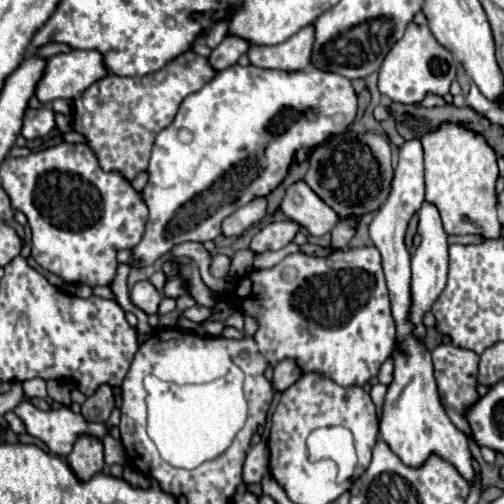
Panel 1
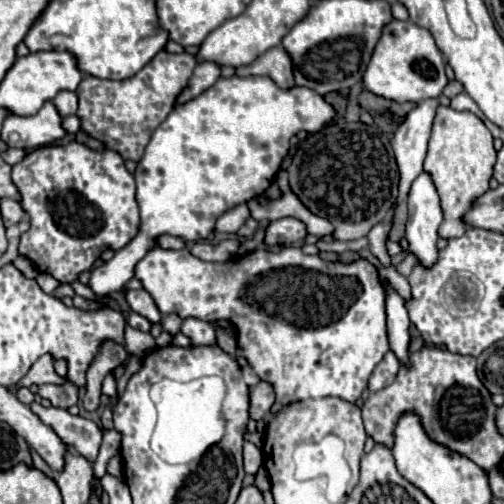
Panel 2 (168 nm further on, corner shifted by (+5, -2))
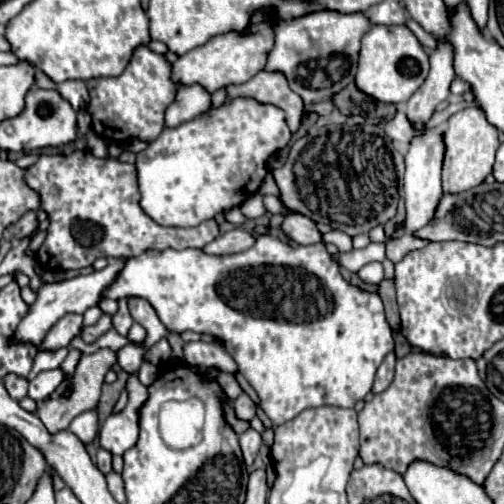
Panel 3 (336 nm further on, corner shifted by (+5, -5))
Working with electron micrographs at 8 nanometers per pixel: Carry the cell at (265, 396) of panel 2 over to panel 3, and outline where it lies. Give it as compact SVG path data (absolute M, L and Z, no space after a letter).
M242 393L238 399L234 399L234 411L240 419L250 421L256 415L256 403L246 393Z

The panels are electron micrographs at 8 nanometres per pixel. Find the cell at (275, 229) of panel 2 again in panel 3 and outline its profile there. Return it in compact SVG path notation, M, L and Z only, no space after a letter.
M288 215L280 229L290 241L296 241L298 245L312 245L322 241L322 235L316 229L314 221L306 215Z

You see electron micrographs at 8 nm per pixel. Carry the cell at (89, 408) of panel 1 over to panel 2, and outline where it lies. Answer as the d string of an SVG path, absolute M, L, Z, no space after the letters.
M102 342L98 354L94 356L94 362L86 370L86 394L84 394L84 408L96 410L100 404L100 386L104 376L114 368L124 364L128 352L118 342Z

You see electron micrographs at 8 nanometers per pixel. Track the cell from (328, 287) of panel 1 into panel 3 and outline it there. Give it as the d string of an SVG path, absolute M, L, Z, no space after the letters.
M260 235L256 239L256 243L248 251L242 251L242 253L236 253L236 255L230 255L230 257L210 257L210 255L202 253L202 249L146 251L146 253L126 261L126 267L118 275L118 281L114 281L114 285L110 285L110 289L106 289L106 293L102 293L102 297L110 297L110 299L142 297L156 309L160 321L166 325L168 331L176 331L176 333L196 331L196 333L210 333L210 335L218 337L222 341L222 345L226 345L226 351L234 357L234 361L238 365L238 371L256 389L256 393L260 397L262 411L272 419L272 423L278 423L278 425L294 419L302 409L308 409L308 407L322 407L322 405L354 407L372 389L374 373L376 373L378 365L382 363L382 359L390 351L394 351L392 329L390 329L390 325L386 321L384 303L382 303L380 295L362 291L360 287L344 281L344 277L338 271L338 263L330 259L328 251L324 249L324 243L316 243L316 245L304 247L304 245L294 245L290 241L284 241L284 239L278 239L278 237L272 237L272 235Z

